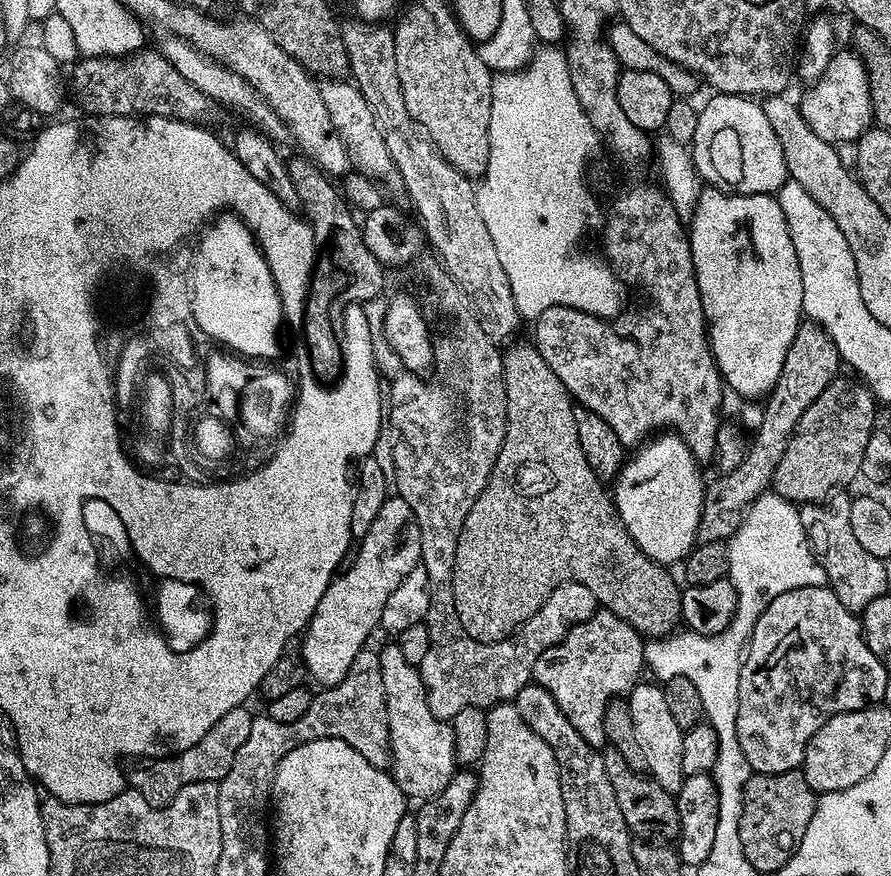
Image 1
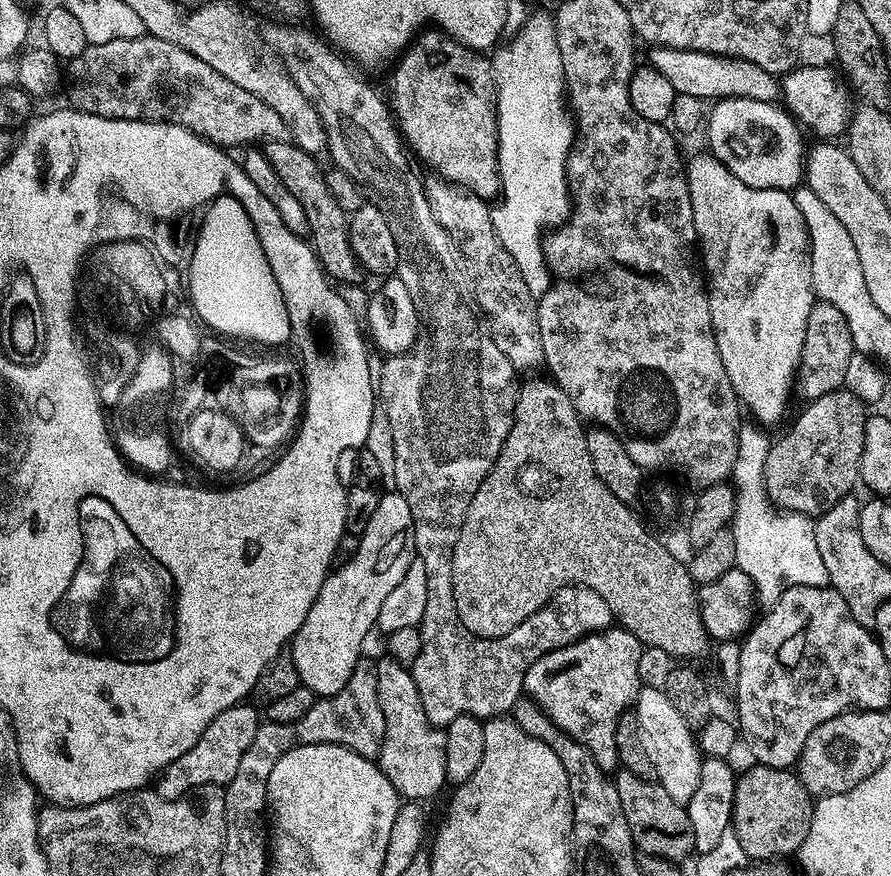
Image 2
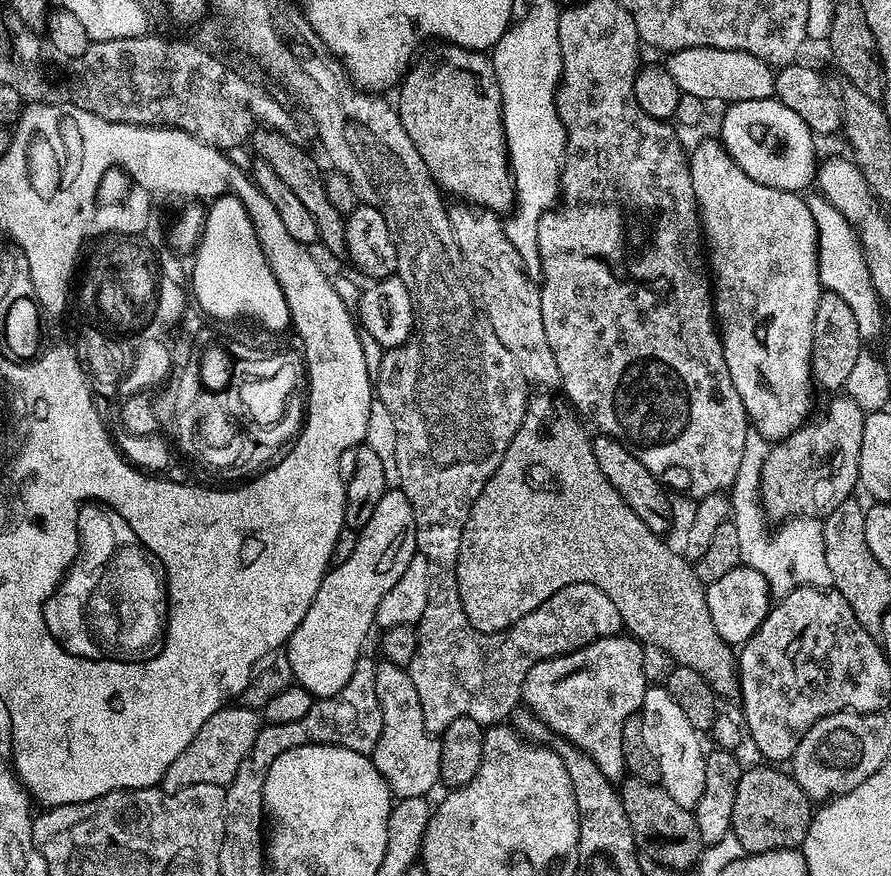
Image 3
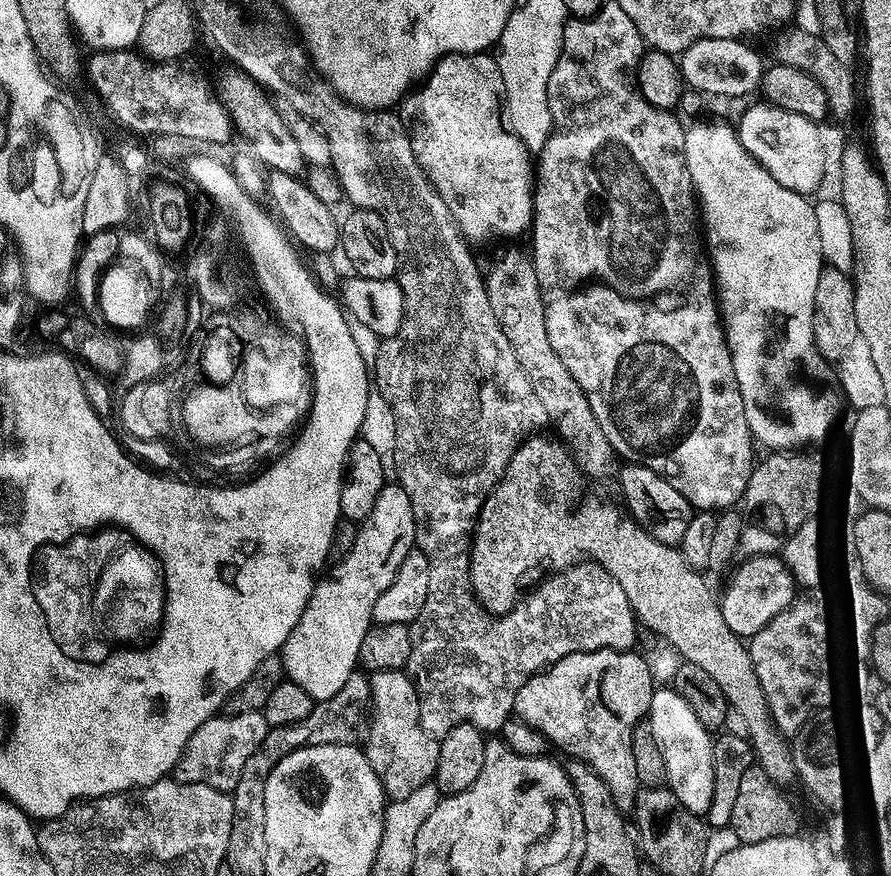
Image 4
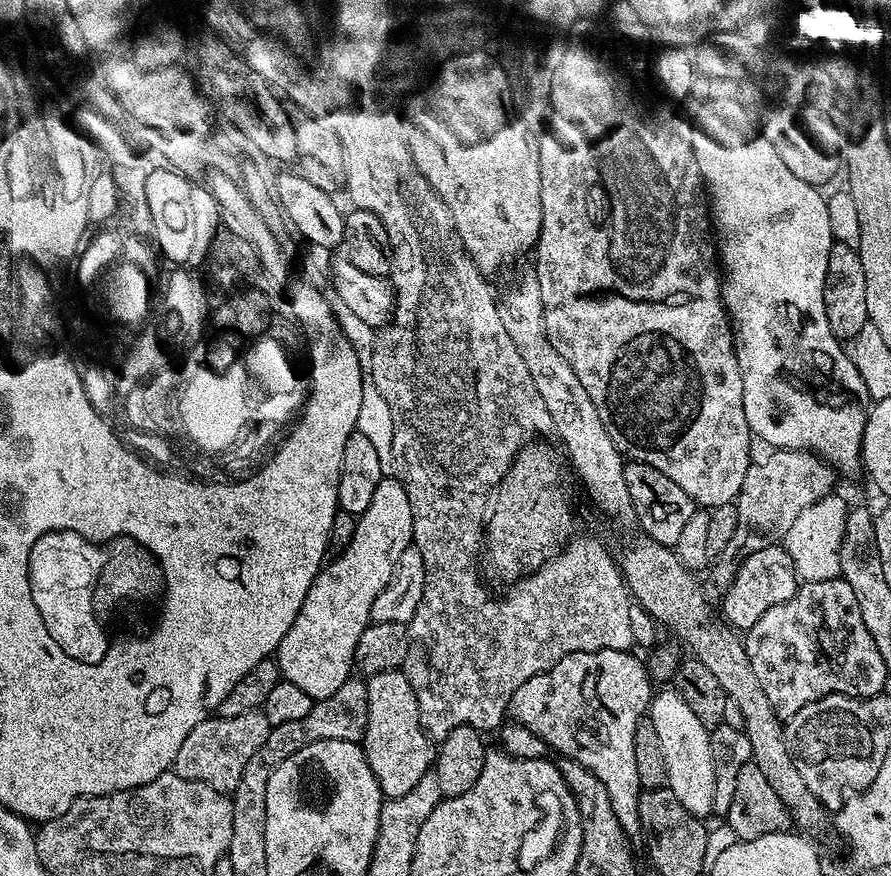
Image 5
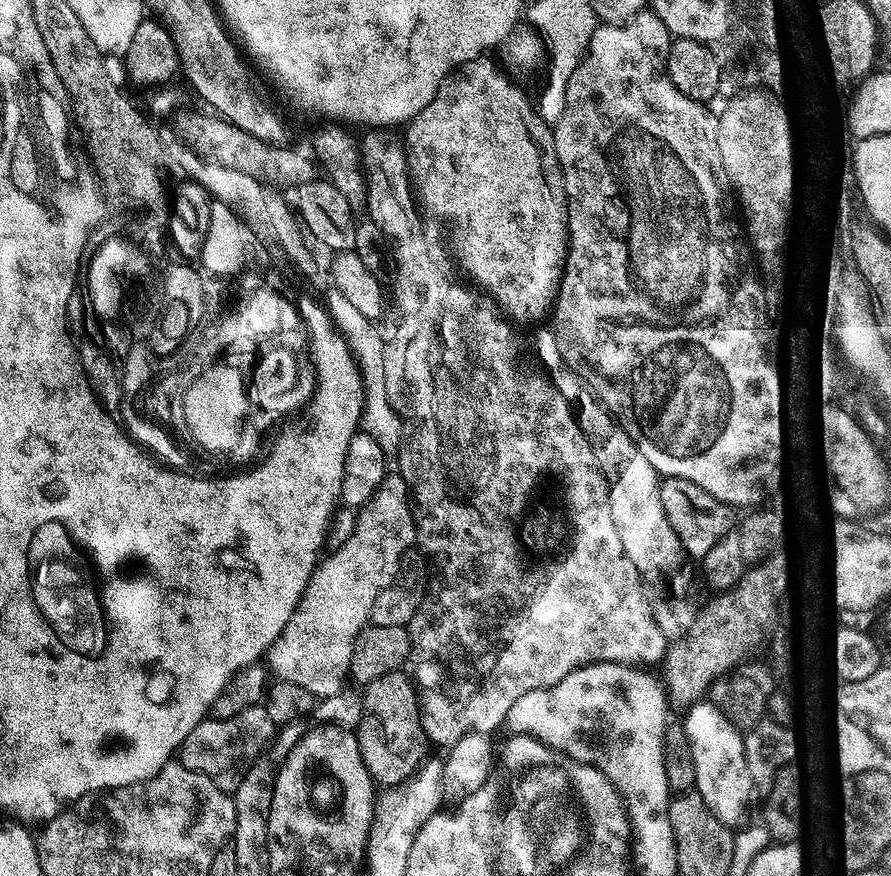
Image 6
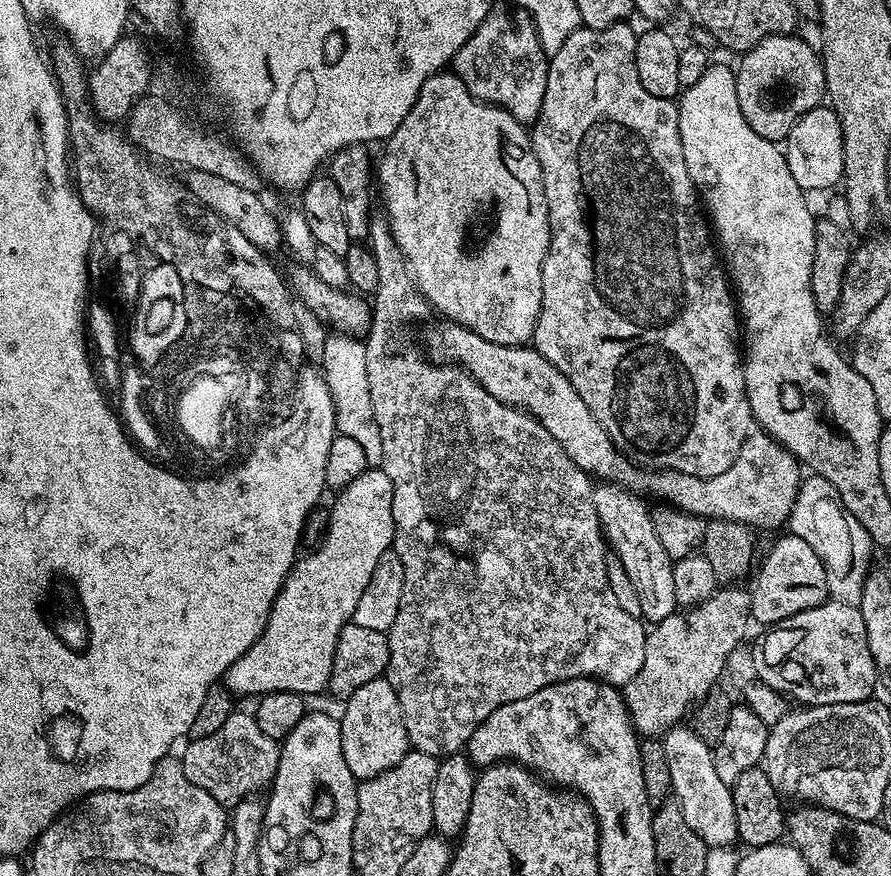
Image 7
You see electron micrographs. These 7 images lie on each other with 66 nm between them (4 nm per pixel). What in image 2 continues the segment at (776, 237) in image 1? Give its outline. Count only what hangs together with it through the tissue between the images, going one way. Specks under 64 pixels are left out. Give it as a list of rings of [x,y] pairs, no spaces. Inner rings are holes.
[[[716,180],[716,185],[728,184],[728,192],[732,196],[724,196],[724,188],[720,188],[720,196],[700,196],[696,192],[696,184],[688,184],[688,193],[692,203],[692,221],[698,241],[698,260],[702,265],[702,275],[706,281],[707,294],[709,300],[710,322],[713,326],[713,334],[716,336],[718,354],[722,358],[722,366],[729,376],[733,390],[739,397],[741,405],[748,408],[757,416],[755,419],[761,425],[769,426],[784,410],[784,402],[788,398],[788,391],[791,393],[794,388],[794,373],[800,363],[802,346],[806,338],[806,322],[810,318],[814,307],[814,293],[812,290],[812,266],[810,263],[810,253],[808,250],[808,232],[804,229],[804,220],[795,199],[783,188],[750,188],[742,181],[732,184],[731,180]]]

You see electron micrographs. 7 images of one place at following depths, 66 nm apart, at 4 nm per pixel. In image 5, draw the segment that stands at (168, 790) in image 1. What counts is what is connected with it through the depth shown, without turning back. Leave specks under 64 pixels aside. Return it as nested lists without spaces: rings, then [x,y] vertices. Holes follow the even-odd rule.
[[[260,710],[238,714],[238,718],[222,718],[217,715],[203,720],[194,726],[194,730],[190,730],[186,742],[182,742],[174,771],[182,778],[201,780],[214,786],[214,790],[231,794],[235,792],[246,766],[267,743],[269,735],[270,726]]]

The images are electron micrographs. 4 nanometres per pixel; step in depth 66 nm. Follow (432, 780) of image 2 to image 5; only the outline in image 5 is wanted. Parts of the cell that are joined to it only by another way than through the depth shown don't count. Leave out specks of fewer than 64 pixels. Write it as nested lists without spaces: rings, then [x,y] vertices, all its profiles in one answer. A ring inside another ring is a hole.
[[[393,670],[367,677],[367,715],[362,725],[364,760],[384,784],[400,784],[412,776],[416,763],[430,747],[416,715],[416,696],[403,671]]]

